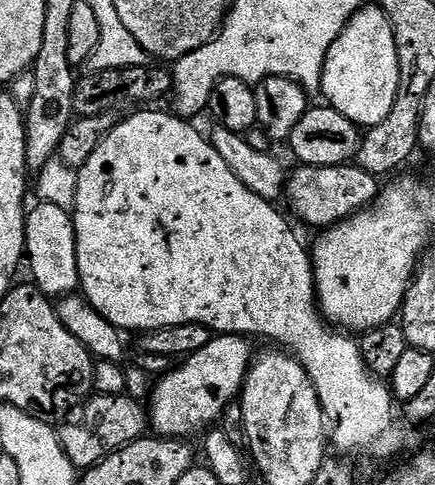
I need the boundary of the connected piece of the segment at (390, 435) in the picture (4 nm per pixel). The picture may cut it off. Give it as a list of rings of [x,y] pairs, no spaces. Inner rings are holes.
[[[145,108],[140,112],[130,113],[133,114],[130,118],[122,117],[117,127],[95,148],[91,160],[87,160],[87,164],[83,164],[83,168],[77,171],[77,205],[72,215],[77,241],[79,290],[85,301],[90,302],[93,309],[98,310],[111,325],[122,332],[128,330],[148,332],[179,324],[203,324],[217,336],[254,334],[257,338],[270,338],[273,342],[279,342],[283,345],[280,347],[286,348],[295,355],[319,396],[326,423],[331,427],[332,449],[334,446],[341,454],[371,454],[375,458],[391,457],[405,442],[404,428],[406,427],[399,421],[398,403],[394,399],[392,389],[384,381],[374,378],[373,373],[367,368],[358,339],[345,332],[334,332],[330,323],[322,318],[317,300],[317,287],[313,285],[313,263],[307,246],[297,239],[296,232],[289,227],[288,220],[276,210],[278,207],[274,203],[255,196],[255,192],[251,192],[251,188],[247,188],[247,184],[243,184],[243,180],[239,180],[239,176],[235,176],[235,172],[227,168],[223,156],[215,152],[212,141],[206,135],[204,138],[193,127],[192,121],[179,118],[172,112],[164,114],[157,109],[161,108]]]

